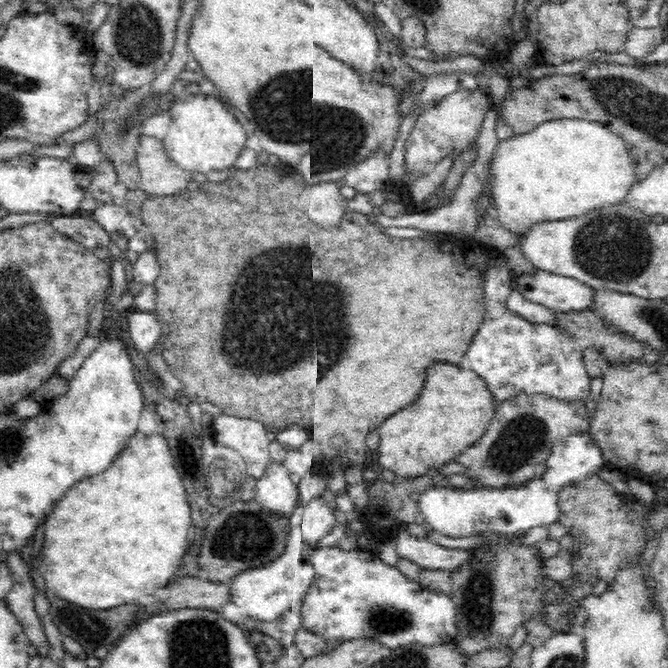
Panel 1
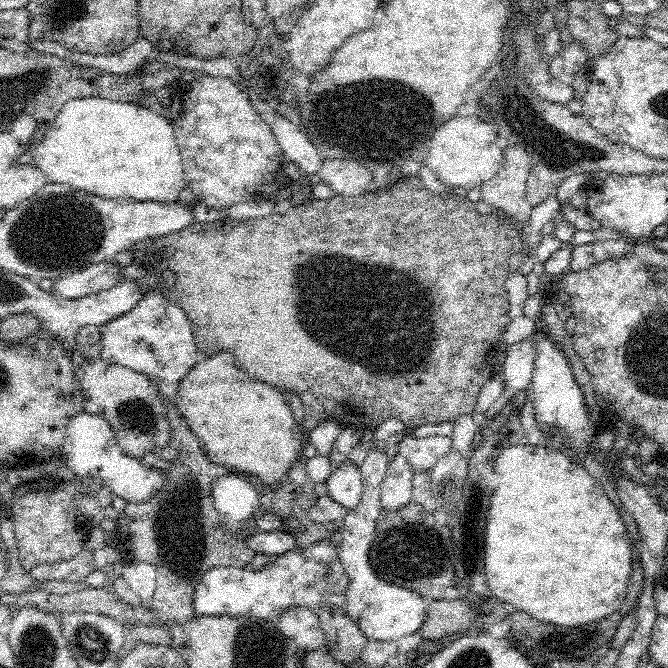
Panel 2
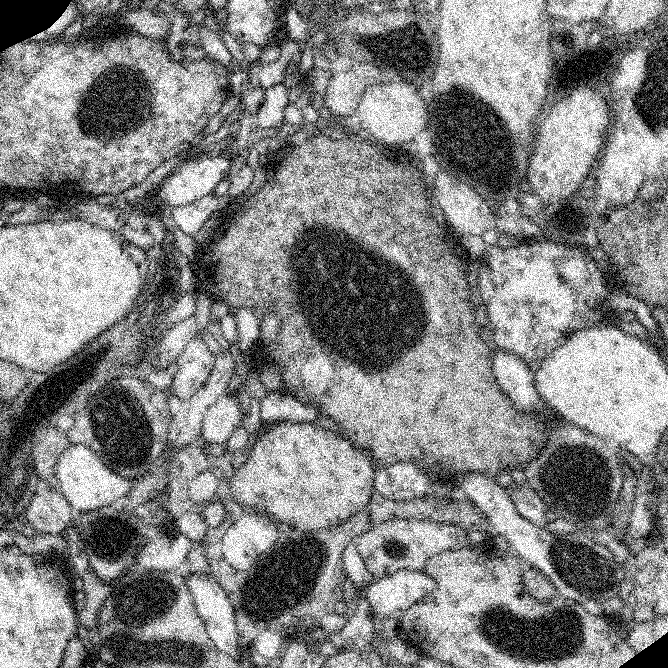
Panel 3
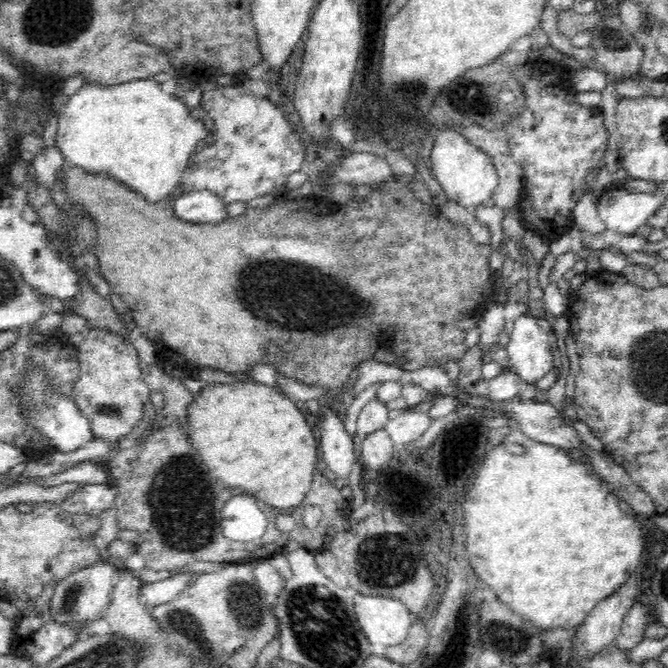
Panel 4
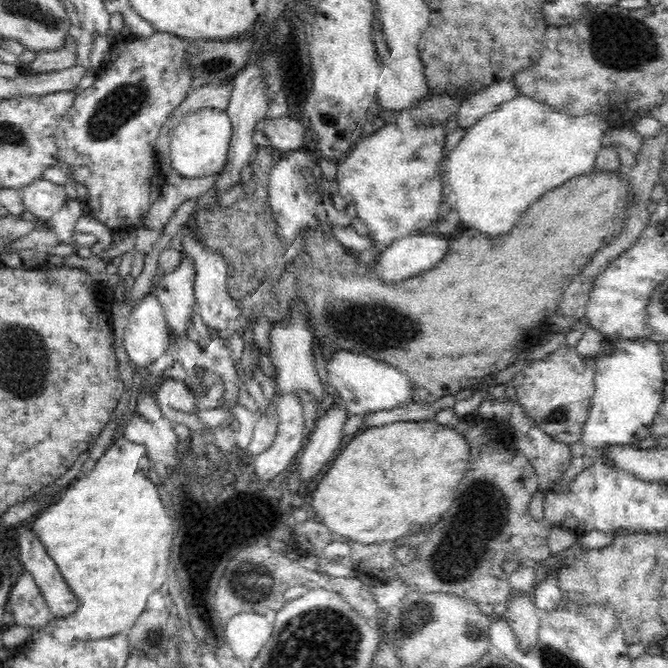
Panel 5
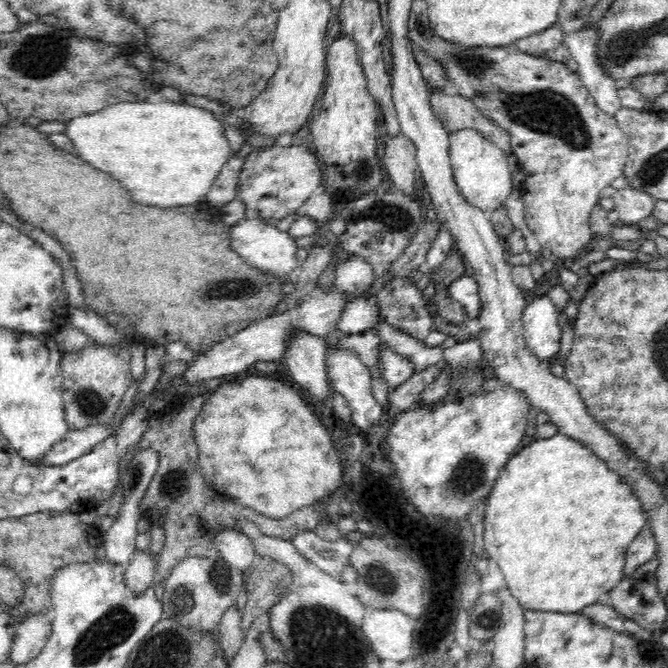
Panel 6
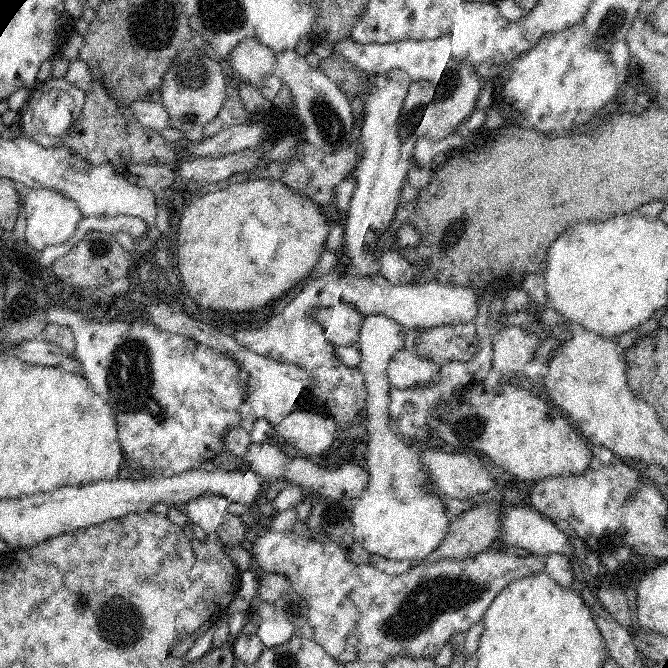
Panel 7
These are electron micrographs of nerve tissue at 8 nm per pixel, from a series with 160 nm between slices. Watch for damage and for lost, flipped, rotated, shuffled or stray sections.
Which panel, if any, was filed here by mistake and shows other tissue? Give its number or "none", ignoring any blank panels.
none

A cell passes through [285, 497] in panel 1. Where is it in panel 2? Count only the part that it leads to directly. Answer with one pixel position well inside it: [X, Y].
[397, 486]

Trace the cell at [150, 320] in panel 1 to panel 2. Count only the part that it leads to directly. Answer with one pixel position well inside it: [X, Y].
[517, 370]

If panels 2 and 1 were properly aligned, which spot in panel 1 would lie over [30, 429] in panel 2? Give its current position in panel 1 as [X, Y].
[636, 446]

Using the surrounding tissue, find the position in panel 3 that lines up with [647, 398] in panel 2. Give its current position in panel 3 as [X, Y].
[97, 139]

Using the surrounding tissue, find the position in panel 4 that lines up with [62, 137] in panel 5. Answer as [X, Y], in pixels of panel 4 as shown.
[615, 148]

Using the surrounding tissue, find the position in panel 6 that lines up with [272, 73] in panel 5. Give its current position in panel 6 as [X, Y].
[399, 103]

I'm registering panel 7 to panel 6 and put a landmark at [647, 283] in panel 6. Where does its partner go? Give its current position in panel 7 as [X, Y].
[198, 594]

